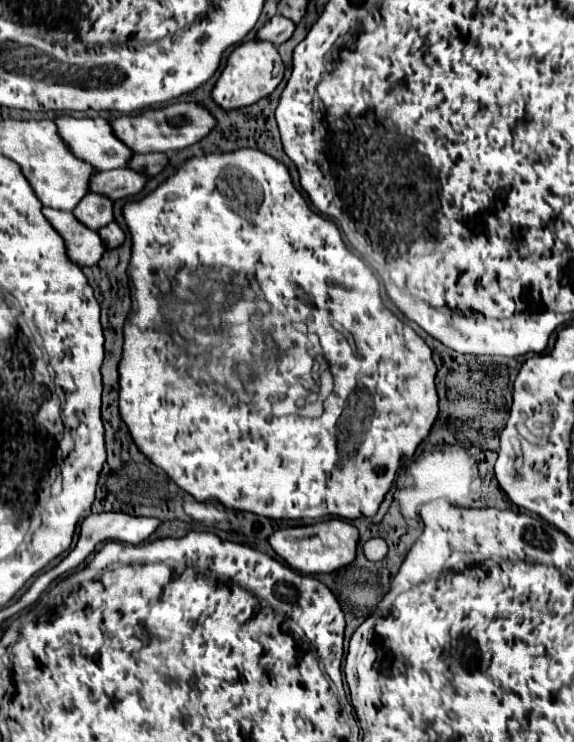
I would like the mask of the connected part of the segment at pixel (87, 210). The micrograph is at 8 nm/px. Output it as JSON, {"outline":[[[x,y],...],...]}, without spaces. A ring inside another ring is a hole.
{"outline":[[[87,194],[77,208],[73,208],[73,216],[91,230],[99,230],[113,222],[113,202],[99,194]]]}

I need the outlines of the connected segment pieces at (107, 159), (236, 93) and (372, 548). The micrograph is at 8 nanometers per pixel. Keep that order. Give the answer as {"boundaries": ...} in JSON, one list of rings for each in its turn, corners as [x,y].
{"boundaries":[[[[61,114],[61,116],[55,116],[53,122],[57,124],[57,134],[61,136],[61,140],[65,140],[65,144],[69,144],[69,150],[73,152],[73,156],[93,164],[95,172],[125,168],[129,158],[133,156],[133,152],[125,144],[121,144],[121,140],[115,138],[113,130],[109,128],[109,122],[103,118],[73,118],[73,116]]],[[[259,40],[245,42],[229,54],[223,72],[213,86],[211,98],[223,110],[245,108],[249,104],[255,104],[261,98],[269,96],[277,88],[277,84],[281,82],[283,70],[285,70],[283,60],[281,60],[281,56],[279,56],[279,52],[273,44],[265,44],[265,42],[259,42]]],[[[371,538],[363,544],[363,554],[367,560],[371,562],[377,562],[377,560],[383,560],[387,556],[387,544],[383,538]]]]}

